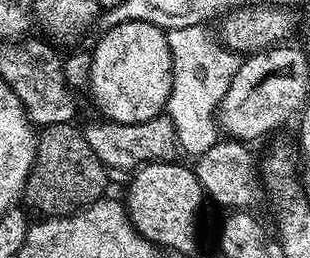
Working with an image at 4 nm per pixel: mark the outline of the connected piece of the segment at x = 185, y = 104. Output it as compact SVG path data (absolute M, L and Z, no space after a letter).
M199 25L173 28L167 32L173 62L173 82L165 110L174 125L178 147L193 158L198 158L219 140L219 104L228 92L233 74L241 63L236 53L223 47L220 41L213 36L211 38L205 31L207 30Z

